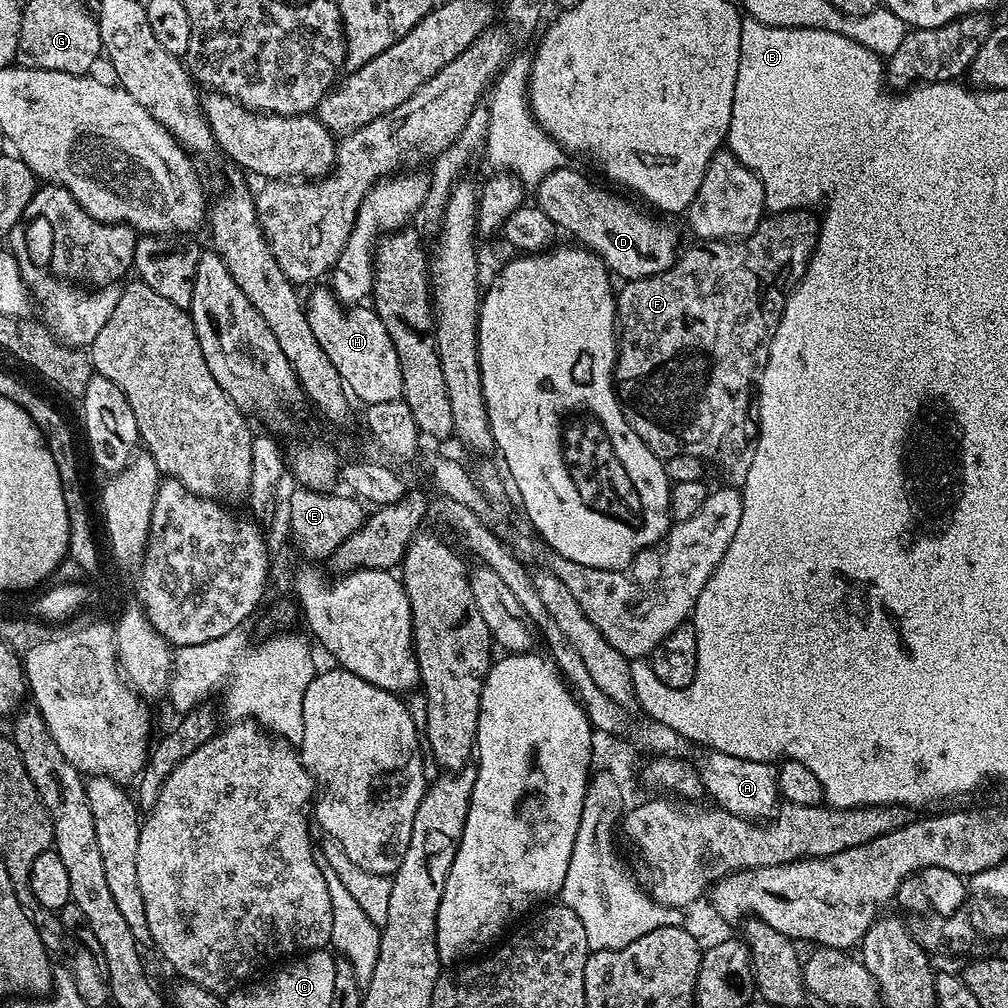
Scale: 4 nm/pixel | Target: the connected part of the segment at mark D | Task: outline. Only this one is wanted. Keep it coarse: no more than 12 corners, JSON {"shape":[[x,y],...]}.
{"shape":[[565,166],[535,205],[623,281],[673,264],[675,228]]}

